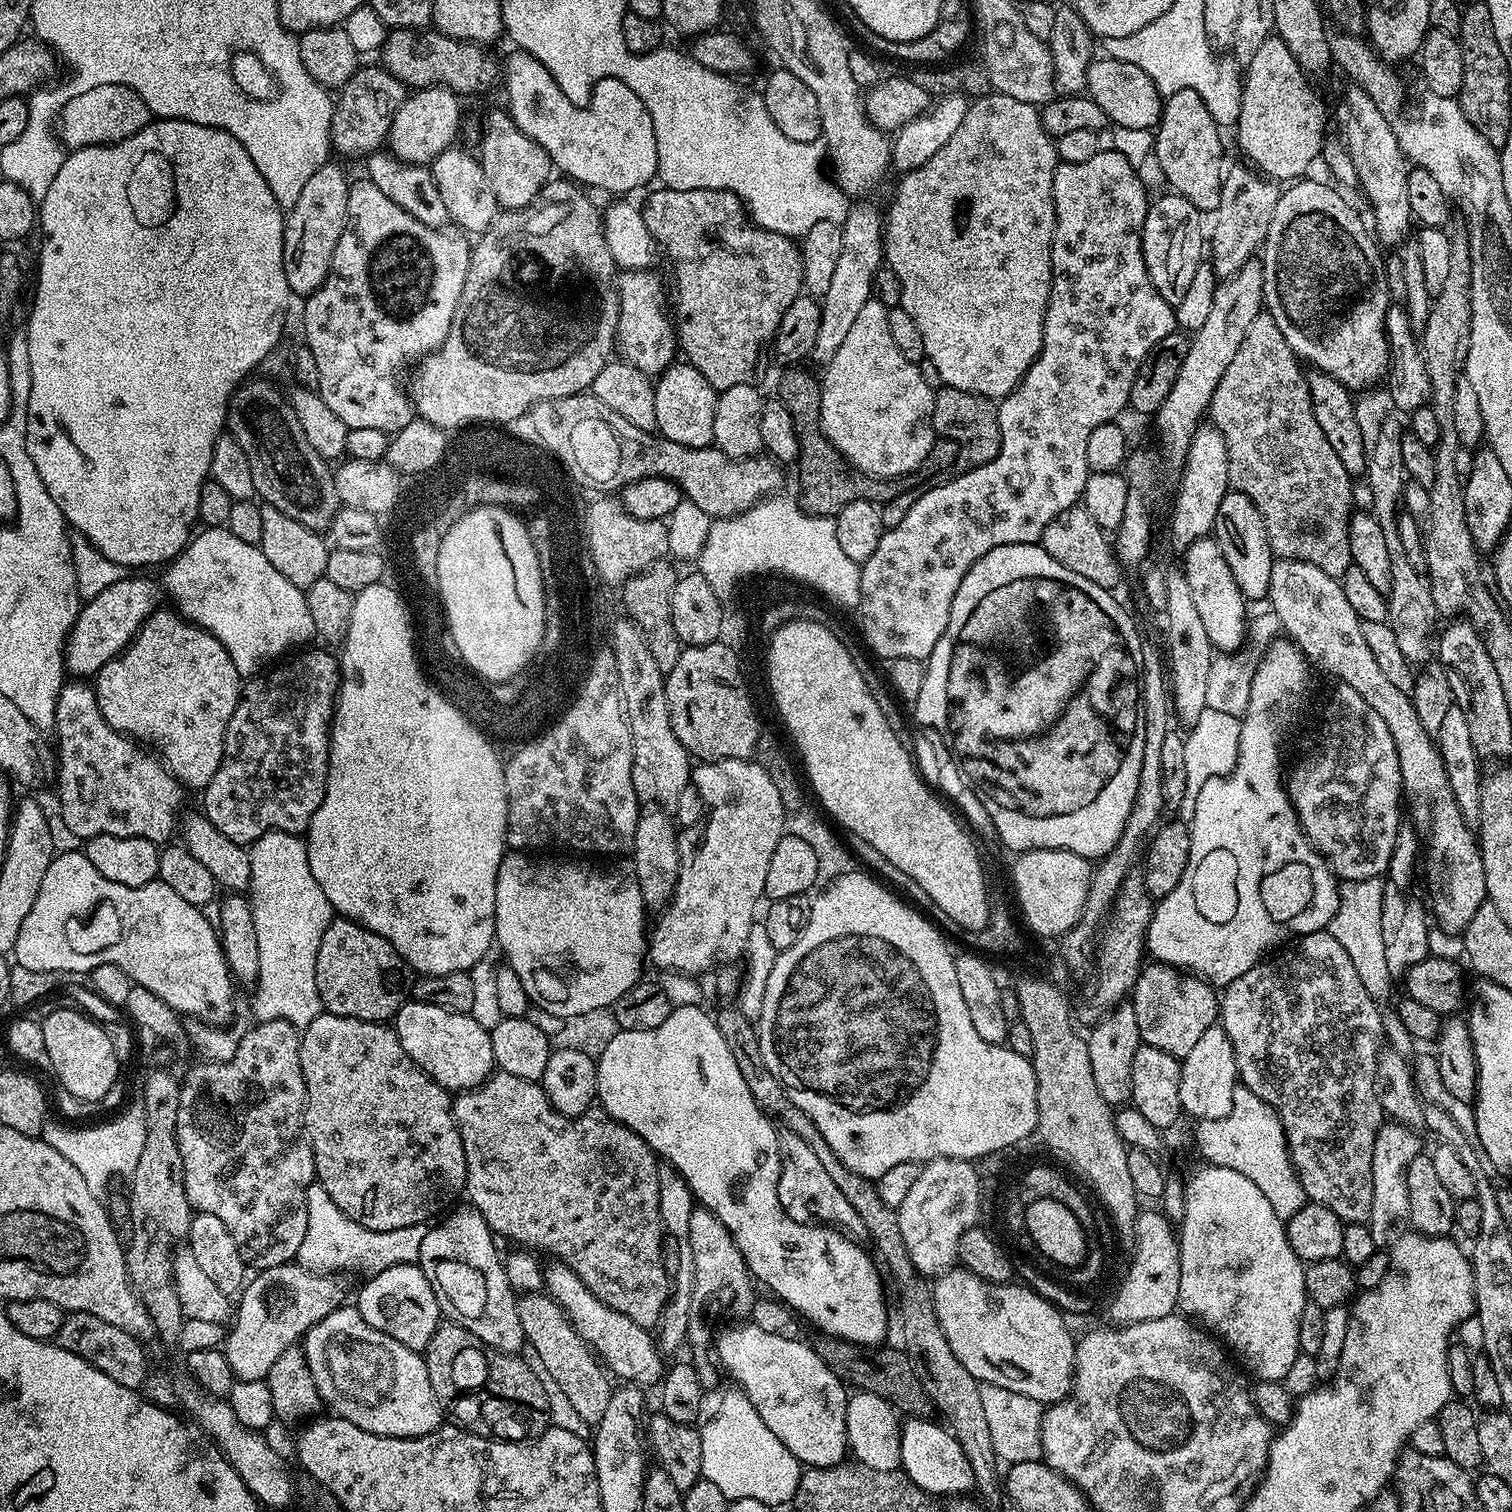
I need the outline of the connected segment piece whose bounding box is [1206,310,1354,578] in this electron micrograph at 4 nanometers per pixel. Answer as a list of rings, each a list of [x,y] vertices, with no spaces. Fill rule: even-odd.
[[[1267,310],[1261,311],[1254,322],[1250,322],[1250,330],[1246,330],[1238,354],[1234,354],[1234,362],[1226,366],[1226,374],[1222,374],[1214,390],[1206,416],[1221,432],[1228,447],[1228,483],[1258,506],[1273,557],[1308,562],[1310,566],[1318,566],[1318,570],[1326,570],[1326,574],[1339,578],[1352,564],[1348,522],[1354,511],[1354,480],[1318,426],[1305,369],[1294,350],[1290,350],[1290,342],[1282,338],[1278,322],[1274,322]]]

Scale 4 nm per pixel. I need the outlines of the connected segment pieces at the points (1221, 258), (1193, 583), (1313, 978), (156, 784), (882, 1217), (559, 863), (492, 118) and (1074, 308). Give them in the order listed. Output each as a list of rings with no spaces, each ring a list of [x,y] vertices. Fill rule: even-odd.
[[[1239,162],[1232,169],[1227,169],[1226,175],[1220,182],[1220,201],[1214,213],[1212,228],[1210,224],[1210,263],[1217,277],[1227,278],[1235,276],[1242,265],[1257,255],[1263,245],[1266,234],[1270,230],[1270,218],[1278,206],[1281,189],[1273,181],[1265,178],[1255,167]]]
[[[1203,538],[1196,540],[1185,550],[1182,555],[1182,567],[1186,574],[1186,583],[1190,586],[1190,591],[1194,597],[1194,607],[1198,610],[1199,617],[1202,618],[1206,635],[1210,638],[1213,649],[1220,654],[1235,653],[1244,640],[1244,624],[1246,628],[1246,616],[1244,620],[1244,604],[1246,598],[1238,590],[1234,582],[1234,576],[1230,574],[1230,568],[1226,566],[1226,560],[1222,558],[1222,550],[1217,546],[1215,539]]]
[[[1327,930],[1311,932],[1293,939],[1291,943],[1281,947],[1275,954],[1259,960],[1254,966],[1250,966],[1250,970],[1246,970],[1246,974],[1234,978],[1234,982],[1230,982],[1223,989],[1218,1013],[1219,1027],[1226,1030],[1230,1042],[1234,1046],[1239,1083],[1243,1087],[1249,1088],[1259,1100],[1270,1105],[1282,1122],[1284,1137],[1288,1143],[1288,1157],[1292,1160],[1292,1168],[1296,1171],[1296,1178],[1302,1186],[1305,1197],[1311,1203],[1321,1204],[1334,1210],[1334,1214],[1338,1214],[1340,1220],[1350,1224],[1362,1224],[1369,1219],[1371,1214],[1371,1178],[1366,1178],[1364,1172],[1356,1172],[1356,1174],[1354,1172],[1344,1174],[1342,1170],[1334,1172],[1334,1170],[1330,1170],[1332,1162],[1330,1160],[1324,1162],[1324,1158],[1342,1158],[1342,1136],[1375,1136],[1379,1132],[1382,1123],[1382,1109],[1376,1095],[1376,1060],[1382,1051],[1381,1013],[1377,1001],[1372,1000],[1370,994],[1366,992],[1365,986],[1362,986],[1362,981],[1350,956],[1342,948],[1338,939],[1332,937]]]
[[[112,739],[116,740],[72,740],[64,753],[59,753],[58,795],[66,826],[84,842],[102,834],[114,834],[118,838],[141,836],[157,846],[171,841],[172,831],[175,833],[178,828],[176,815],[184,804],[185,789],[137,741]]]
[[[739,1006],[724,1008],[714,1016],[718,1030],[722,1030],[722,1038],[730,1046],[734,1054],[734,1062],[738,1062],[738,1070],[742,1070],[742,1078],[746,1078],[746,1086],[750,1086],[750,1094],[755,1098],[765,1114],[773,1121],[779,1122],[787,1131],[800,1137],[814,1154],[818,1154],[818,1162],[822,1162],[826,1174],[834,1178],[834,1186],[842,1190],[846,1202],[858,1210],[858,1218],[866,1222],[867,1239],[876,1243],[878,1251],[884,1255],[886,1266],[890,1270],[893,1282],[898,1292],[900,1314],[902,1316],[903,1349],[911,1360],[911,1366],[923,1384],[923,1390],[931,1398],[933,1407],[945,1414],[947,1425],[956,1441],[962,1446],[966,1460],[970,1462],[973,1478],[973,1487],[979,1501],[989,1510],[996,1509],[1004,1502],[1002,1491],[1002,1476],[998,1474],[1000,1461],[995,1454],[990,1436],[988,1421],[985,1417],[982,1399],[980,1397],[981,1383],[973,1378],[960,1360],[954,1355],[948,1340],[941,1329],[935,1305],[933,1304],[931,1285],[929,1281],[918,1272],[910,1262],[910,1254],[906,1250],[906,1242],[902,1242],[902,1230],[898,1227],[897,1209],[891,1208],[879,1197],[879,1190],[873,1181],[854,1175],[849,1168],[845,1168],[842,1161],[830,1150],[826,1138],[814,1126],[814,1122],[794,1102],[789,1100],[788,1092],[776,1081],[774,1074],[766,1070],[766,1062],[762,1058],[758,1028],[753,1021],[742,1014]]]
[[[512,850],[505,855],[504,860],[498,866],[498,878],[496,879],[496,893],[494,894],[494,918],[496,919],[496,934],[494,937],[495,947],[501,948],[504,951],[504,958],[502,958],[503,963],[508,965],[514,970],[514,974],[518,976],[520,982],[522,982],[522,987],[528,995],[529,1001],[535,1007],[541,1008],[547,1014],[552,1014],[560,1017],[568,1017],[572,1015],[584,1014],[588,1010],[598,1010],[599,1007],[611,1008],[613,1004],[618,1002],[618,998],[622,998],[622,994],[626,994],[626,990],[633,988],[635,984],[641,983],[642,976],[640,976],[640,971],[643,970],[644,964],[646,965],[646,953],[648,950],[648,936],[646,935],[646,928],[644,932],[644,915],[646,915],[646,909],[644,907],[644,899],[642,898],[642,890],[638,886],[635,875],[631,871],[628,872],[599,872],[596,868],[587,868],[584,864],[579,864],[579,859],[568,858],[572,860],[531,860],[531,855],[525,854],[520,850]]]
[[[507,111],[492,112],[484,120],[484,137],[480,140],[478,159],[490,186],[494,190],[494,198],[498,198],[501,209],[523,210],[531,205],[532,200],[544,189],[554,172],[552,159],[518,126],[514,126]]]
[[[1102,150],[1094,158],[1088,159],[1086,162],[1074,162],[1073,164],[1065,164],[1063,162],[1057,163],[1056,173],[1054,174],[1054,210],[1056,211],[1056,225],[1054,226],[1054,238],[1052,239],[1052,285],[1050,286],[1050,298],[1048,299],[1048,305],[1046,306],[1046,314],[1044,315],[1044,329],[1042,330],[1042,346],[1040,347],[1040,353],[1038,358],[1030,366],[1030,370],[1026,370],[1026,374],[1020,379],[1020,385],[1008,396],[1005,396],[1003,400],[999,401],[996,413],[998,414],[998,422],[1000,423],[1000,453],[997,456],[991,457],[981,468],[972,468],[969,472],[964,472],[961,476],[953,475],[953,480],[945,479],[945,484],[937,483],[937,488],[929,487],[922,494],[914,506],[910,506],[910,510],[906,510],[906,516],[902,519],[902,522],[898,523],[898,526],[887,529],[884,536],[878,542],[878,550],[874,550],[874,554],[870,554],[870,558],[864,561],[860,569],[860,606],[858,609],[858,615],[860,615],[860,624],[864,627],[864,636],[868,639],[868,644],[877,652],[878,655],[884,656],[885,661],[893,660],[894,658],[918,658],[919,660],[927,661],[928,656],[934,650],[934,646],[938,646],[938,638],[942,638],[942,634],[946,630],[946,622],[950,618],[950,606],[954,602],[954,594],[958,594],[958,586],[962,582],[962,578],[966,578],[966,574],[970,570],[970,566],[974,566],[974,562],[978,562],[978,558],[982,558],[990,550],[994,550],[998,546],[1010,546],[1011,544],[1034,544],[1037,543],[1042,534],[1042,530],[1046,530],[1046,526],[1050,526],[1050,522],[1054,522],[1054,518],[1058,518],[1058,514],[1062,514],[1062,510],[1070,510],[1071,508],[1077,507],[1081,503],[1084,487],[1086,486],[1086,478],[1088,477],[1088,463],[1086,462],[1086,438],[1090,438],[1090,434],[1097,426],[1103,424],[1113,423],[1117,419],[1116,415],[1120,411],[1129,407],[1130,390],[1134,382],[1136,381],[1136,375],[1138,370],[1142,366],[1142,362],[1148,359],[1149,356],[1153,355],[1154,349],[1152,348],[1155,344],[1163,345],[1167,341],[1168,337],[1173,335],[1177,331],[1176,327],[1176,313],[1173,305],[1166,302],[1166,298],[1162,298],[1162,294],[1158,294],[1158,290],[1154,286],[1154,282],[1150,282],[1150,274],[1146,270],[1146,262],[1144,261],[1144,243],[1142,242],[1141,234],[1144,233],[1144,219],[1148,213],[1148,205],[1150,203],[1150,196],[1144,193],[1144,184],[1140,181],[1139,171],[1130,161],[1127,160],[1122,154],[1113,150]]]

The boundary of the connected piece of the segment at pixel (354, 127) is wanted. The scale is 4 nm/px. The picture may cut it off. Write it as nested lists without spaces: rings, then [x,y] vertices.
[[[383,66],[357,68],[350,82],[346,82],[344,87],[339,89],[338,99],[332,110],[331,147],[335,151],[337,148],[344,156],[361,158],[377,151],[387,141],[394,114],[409,95],[409,89],[405,84],[394,78],[394,74],[387,72]]]

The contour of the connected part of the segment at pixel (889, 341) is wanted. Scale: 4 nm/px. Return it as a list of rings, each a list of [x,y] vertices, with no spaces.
[[[879,298],[868,300],[866,306],[858,310],[856,321],[850,325],[842,346],[838,346],[838,354],[834,354],[823,372],[824,378],[819,381],[821,430],[839,455],[856,470],[881,480],[915,473],[934,443],[931,418],[936,392],[920,373],[919,366],[907,360],[896,345],[888,308]]]

